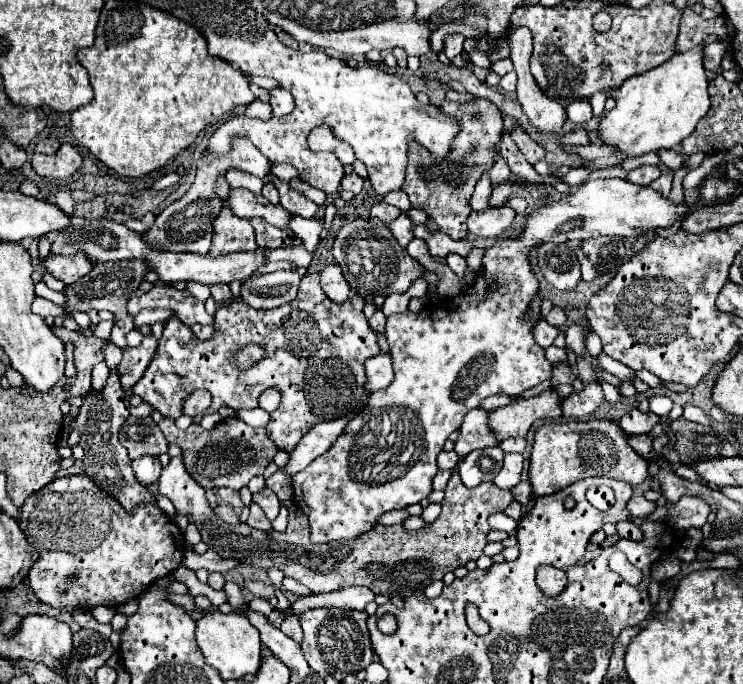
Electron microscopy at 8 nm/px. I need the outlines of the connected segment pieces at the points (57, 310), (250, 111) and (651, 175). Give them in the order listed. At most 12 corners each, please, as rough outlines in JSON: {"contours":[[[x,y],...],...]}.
{"contours":[[[35,296],[31,310],[41,318],[63,316],[63,306]],[[255,100],[247,104],[241,114],[257,116],[263,120],[271,118],[271,106]],[[639,166],[629,172],[629,182],[649,186],[661,176],[659,166]]]}

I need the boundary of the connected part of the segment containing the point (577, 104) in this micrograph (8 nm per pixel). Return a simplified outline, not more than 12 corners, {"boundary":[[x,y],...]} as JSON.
{"boundary":[[587,98],[567,106],[567,118],[585,124],[593,118]]}

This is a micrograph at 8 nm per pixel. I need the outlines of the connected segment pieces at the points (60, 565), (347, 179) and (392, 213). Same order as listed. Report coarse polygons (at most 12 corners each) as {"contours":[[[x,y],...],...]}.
{"contours":[[[85,474],[27,498],[35,596],[117,608],[179,568],[155,502],[125,512]],[[355,172],[343,176],[341,188],[359,194],[363,188],[361,180]],[[379,202],[371,208],[371,216],[383,224],[391,224],[399,208]]]}

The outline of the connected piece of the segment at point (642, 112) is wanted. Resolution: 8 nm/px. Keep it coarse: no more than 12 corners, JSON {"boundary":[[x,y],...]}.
{"boundary":[[703,46],[625,80],[599,138],[679,146],[711,106]]}

